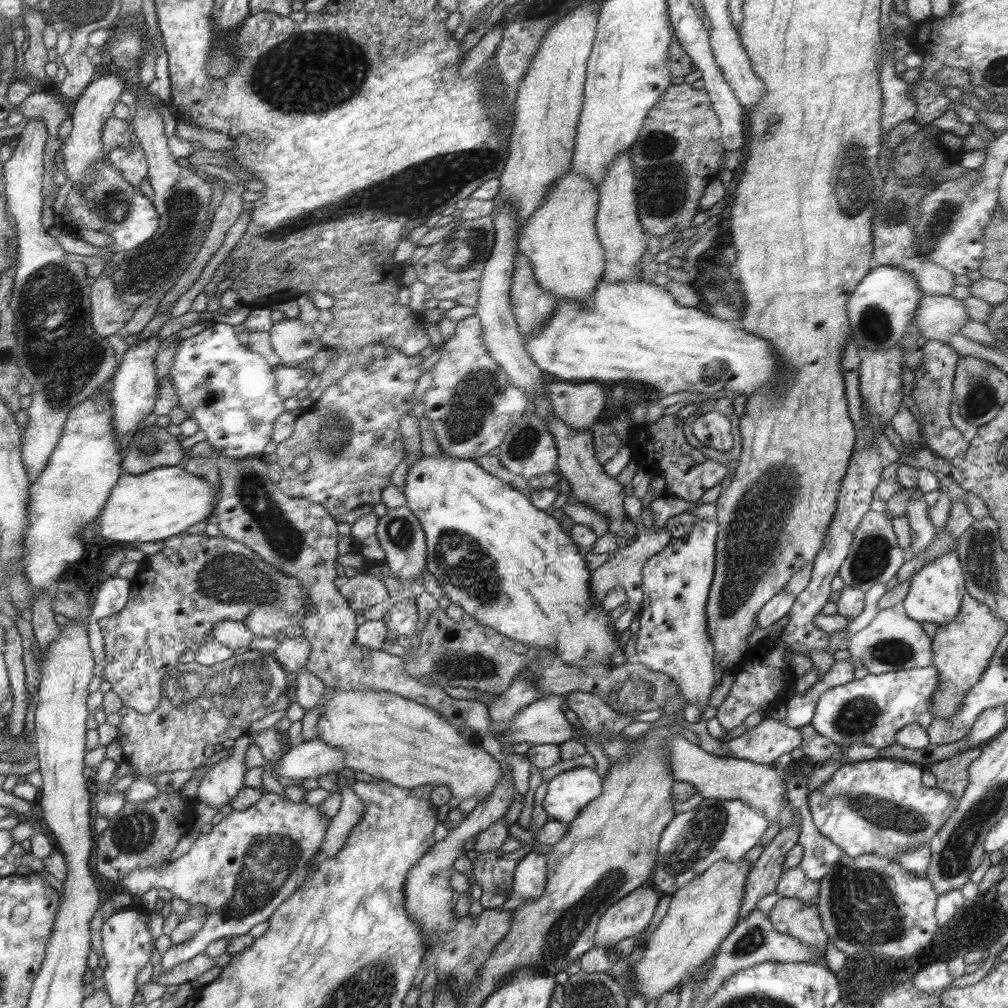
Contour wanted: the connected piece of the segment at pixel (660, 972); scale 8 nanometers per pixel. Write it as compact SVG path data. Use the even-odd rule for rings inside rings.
M743 858L730 863L723 859L715 862L704 873L698 875L693 881L689 881L688 885L684 885L671 895L667 913L660 921L659 927L645 940L642 958L633 962L633 986L637 987L637 992L641 992L647 1001L657 999L661 994L678 989L683 982L692 978L691 975L696 971L696 968L712 958L716 950L720 948L721 942L733 932L739 920L738 911L744 896L745 888L743 886L746 875L751 868L752 865L748 865L748 861L744 861Z

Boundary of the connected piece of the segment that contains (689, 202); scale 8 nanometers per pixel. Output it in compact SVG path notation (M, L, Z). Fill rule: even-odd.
M689 83L670 85L662 98L650 109L645 118L644 128L638 140L629 148L634 174L636 175L636 203L638 216L643 232L650 237L663 238L666 234L676 235L677 239L684 230L694 226L694 218L702 211L701 198L706 189L726 168L728 151L722 142L721 117L713 106L709 91L704 88L694 88Z

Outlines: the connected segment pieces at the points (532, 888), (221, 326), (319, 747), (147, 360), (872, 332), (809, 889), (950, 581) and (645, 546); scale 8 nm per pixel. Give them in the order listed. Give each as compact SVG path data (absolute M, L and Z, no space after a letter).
M530 851L517 865L513 890L523 900L538 900L547 881L547 854Z
M214 322L210 328L180 342L168 377L176 386L178 406L186 411L188 418L197 420L199 430L206 434L206 440L214 450L228 458L244 458L263 456L275 420L284 412L284 402L276 394L277 378L274 378L273 367L268 360L238 342L234 325Z
M316 738L308 742L298 741L286 748L280 761L273 765L273 772L286 778L306 780L340 773L345 767L344 752Z
M171 309L161 315L156 315L146 325L146 328L139 332L140 342L126 350L126 354L122 356L122 362L117 365L111 377L113 387L109 390L109 397L113 407L113 423L120 436L135 430L140 422L153 413L159 389L156 359L158 350L161 349L161 341L156 338L156 335L164 323L172 317Z
M894 266L875 267L849 298L848 313L852 323L852 339L861 353L897 349L906 324L919 308L920 290L917 279Z
M795 866L783 871L775 892L779 898L798 898L804 903L815 904L819 888L819 881L808 878L799 866Z
M956 550L939 556L912 577L910 589L900 609L918 622L934 622L938 626L949 625L959 613L962 597L967 593L965 576Z
M655 527L652 530L646 530L640 538L622 549L617 549L608 557L608 560L602 566L592 571L592 590L594 602L602 602L608 593L612 592L617 587L621 588L627 594L629 607L636 613L641 609L643 601L642 588L642 567L643 564L658 551L661 551L666 546L669 546L673 536L671 530L663 527Z

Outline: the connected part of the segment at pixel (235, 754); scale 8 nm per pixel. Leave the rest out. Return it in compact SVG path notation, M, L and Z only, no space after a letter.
M248 735L235 740L230 756L221 760L202 777L196 793L197 802L204 802L212 808L219 810L231 801L246 786L244 775L246 773L246 752L252 744Z

